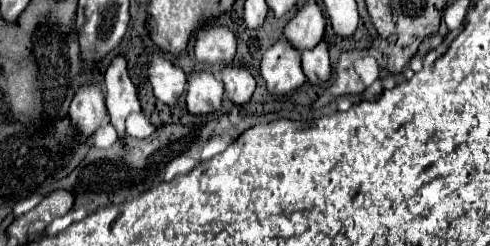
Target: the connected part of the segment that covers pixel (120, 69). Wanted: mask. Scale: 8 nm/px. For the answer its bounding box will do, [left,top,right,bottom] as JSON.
[105,57,141,143]

